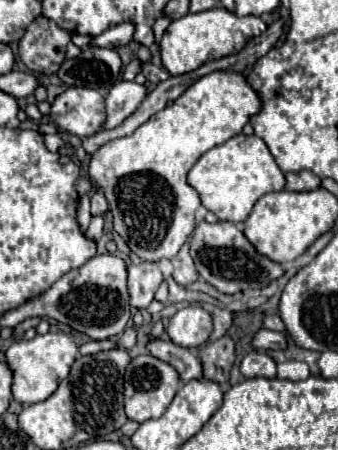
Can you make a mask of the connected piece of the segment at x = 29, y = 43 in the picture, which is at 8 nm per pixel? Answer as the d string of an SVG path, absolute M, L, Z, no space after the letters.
M37 17L19 41L19 59L33 73L53 75L65 59L67 43L71 41L71 33L61 29L47 17Z

